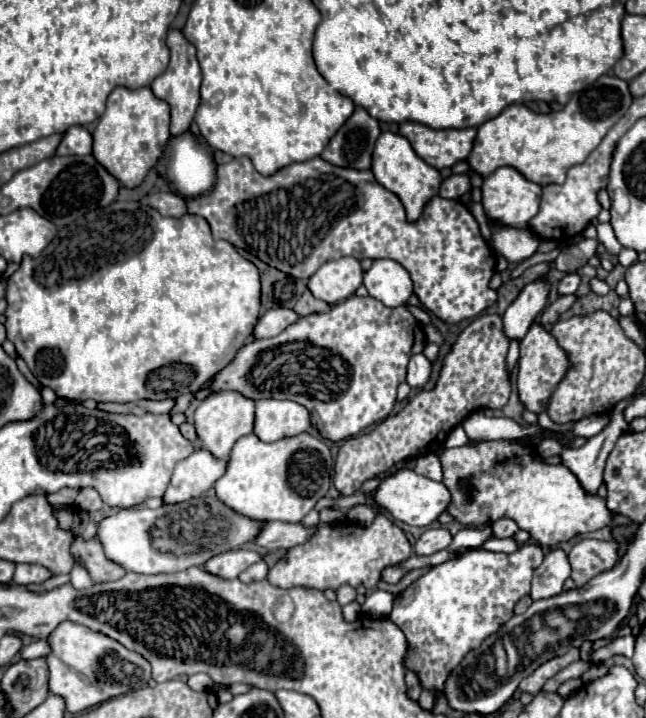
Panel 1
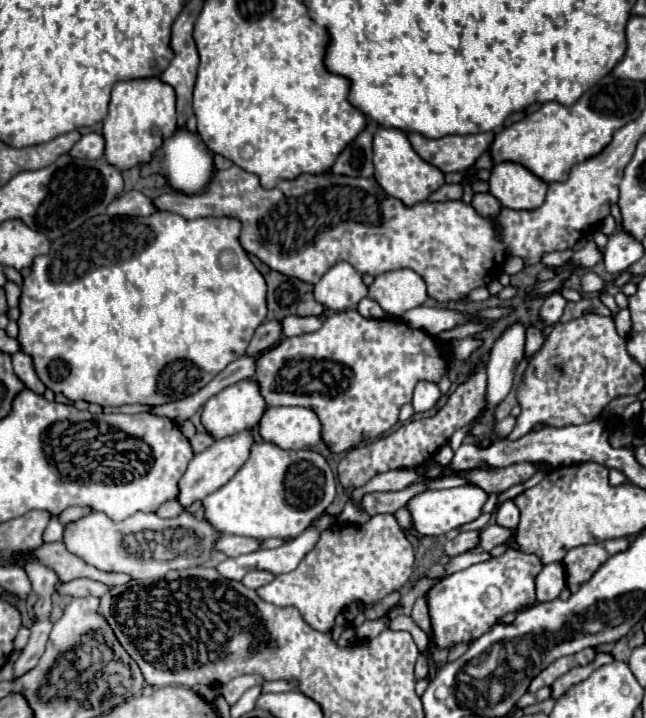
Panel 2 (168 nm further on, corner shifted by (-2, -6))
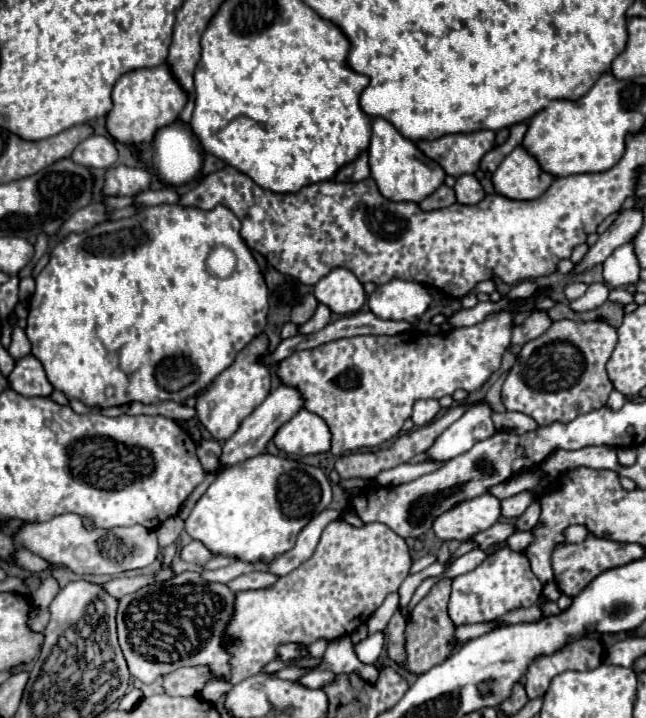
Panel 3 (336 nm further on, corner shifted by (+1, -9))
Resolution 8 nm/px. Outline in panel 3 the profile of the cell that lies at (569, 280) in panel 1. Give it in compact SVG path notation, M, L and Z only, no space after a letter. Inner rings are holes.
M534 310L530 316L514 328L512 332L512 344L526 344L528 340L534 340L536 336L542 336L552 326L552 320L546 310Z

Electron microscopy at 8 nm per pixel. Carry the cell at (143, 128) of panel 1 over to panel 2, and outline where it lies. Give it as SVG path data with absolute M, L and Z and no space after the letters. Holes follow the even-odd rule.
M159 77L119 81L111 93L109 115L103 121L105 159L117 169L131 169L147 163L153 151L159 149L161 143L175 133L175 129L175 91L171 85L163 83Z

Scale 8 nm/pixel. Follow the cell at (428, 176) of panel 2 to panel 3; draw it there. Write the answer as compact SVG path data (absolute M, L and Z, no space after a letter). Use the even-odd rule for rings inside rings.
M374 118L372 120L372 140L368 146L370 158L370 176L378 184L378 190L384 198L392 202L416 202L420 204L426 196L430 196L446 178L446 172L426 158L412 140L404 138L388 120Z

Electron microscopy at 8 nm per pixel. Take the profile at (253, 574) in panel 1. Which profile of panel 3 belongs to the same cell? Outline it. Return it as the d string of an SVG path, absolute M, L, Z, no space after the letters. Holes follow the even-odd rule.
M250 572L234 578L232 582L228 582L228 586L232 592L242 592L242 590L254 590L254 588L268 588L276 580L278 578L270 572Z

